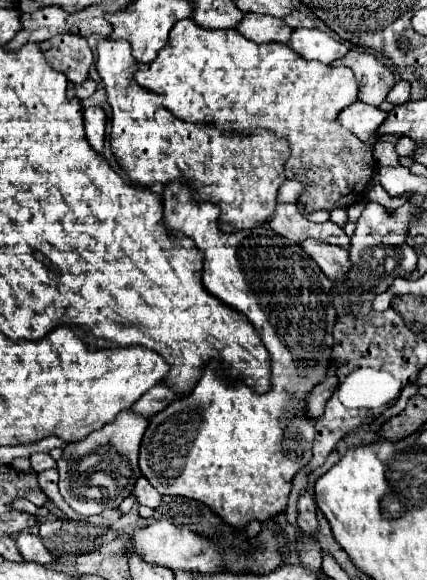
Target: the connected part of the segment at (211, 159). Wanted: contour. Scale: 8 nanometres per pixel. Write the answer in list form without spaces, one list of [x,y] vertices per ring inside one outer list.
[[[100,36],[96,70],[104,82],[108,104],[112,106],[112,154],[126,170],[132,182],[152,188],[156,182],[168,186],[182,180],[196,202],[212,202],[220,206],[222,218],[218,226],[224,232],[238,232],[264,224],[276,206],[276,194],[284,182],[284,160],[288,158],[288,142],[270,130],[252,130],[250,134],[222,132],[214,124],[196,124],[176,118],[162,106],[162,94],[138,86],[132,74],[136,60],[126,40]]]

